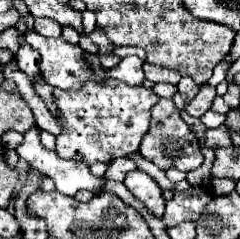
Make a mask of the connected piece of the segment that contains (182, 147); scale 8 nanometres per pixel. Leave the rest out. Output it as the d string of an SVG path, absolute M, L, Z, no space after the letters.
M160 100L154 110L152 110L152 124L150 124L150 130L148 134L144 136L142 140L142 146L140 146L140 154L154 162L158 168L162 170L168 170L168 168L178 168L182 172L190 172L190 170L196 170L202 166L204 162L204 156L200 152L200 146L198 146L198 140L196 136L190 132L188 124L182 120L180 112L176 110L174 102L172 100Z

